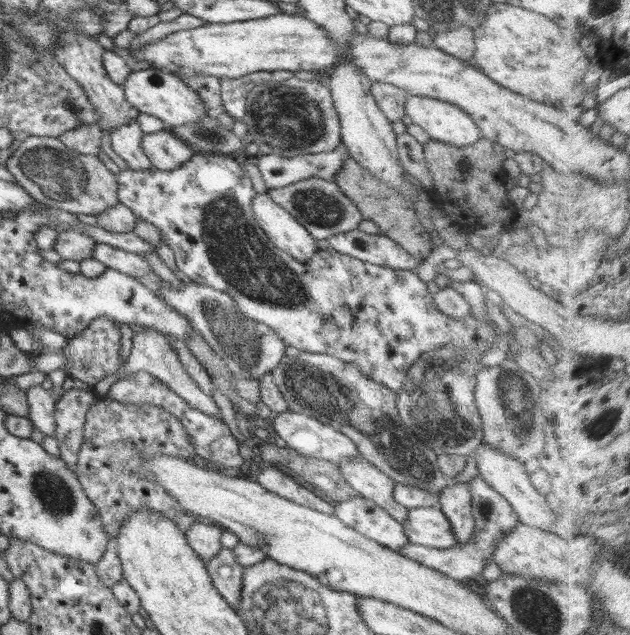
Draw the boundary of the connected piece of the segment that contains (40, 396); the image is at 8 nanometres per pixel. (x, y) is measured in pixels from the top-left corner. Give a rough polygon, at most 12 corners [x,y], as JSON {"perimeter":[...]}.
{"perimeter":[[41,385],[25,392],[28,418],[45,436],[55,436],[55,399]]}

